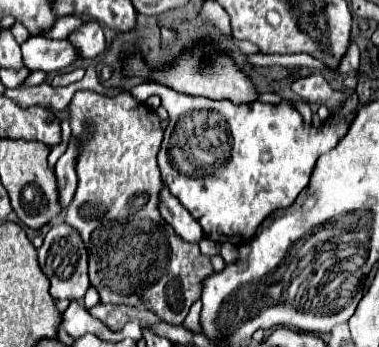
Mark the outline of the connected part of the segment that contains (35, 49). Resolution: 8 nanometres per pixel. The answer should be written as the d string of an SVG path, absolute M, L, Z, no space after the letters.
M43 35L37 37L29 37L23 45L23 61L25 67L39 69L45 73L53 73L53 71L61 71L69 65L73 65L81 55L77 53L77 47L67 41L67 39L49 39Z

